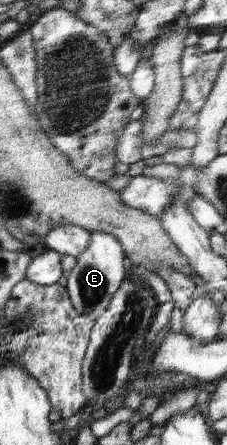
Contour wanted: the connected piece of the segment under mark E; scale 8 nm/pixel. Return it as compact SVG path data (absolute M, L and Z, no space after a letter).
M90 231L90 242L86 250L77 256L77 263L70 271L65 286L70 293L71 303L78 312L82 312L84 316L98 318L108 308L112 296L126 278L124 258L123 246L116 237L108 233Z

